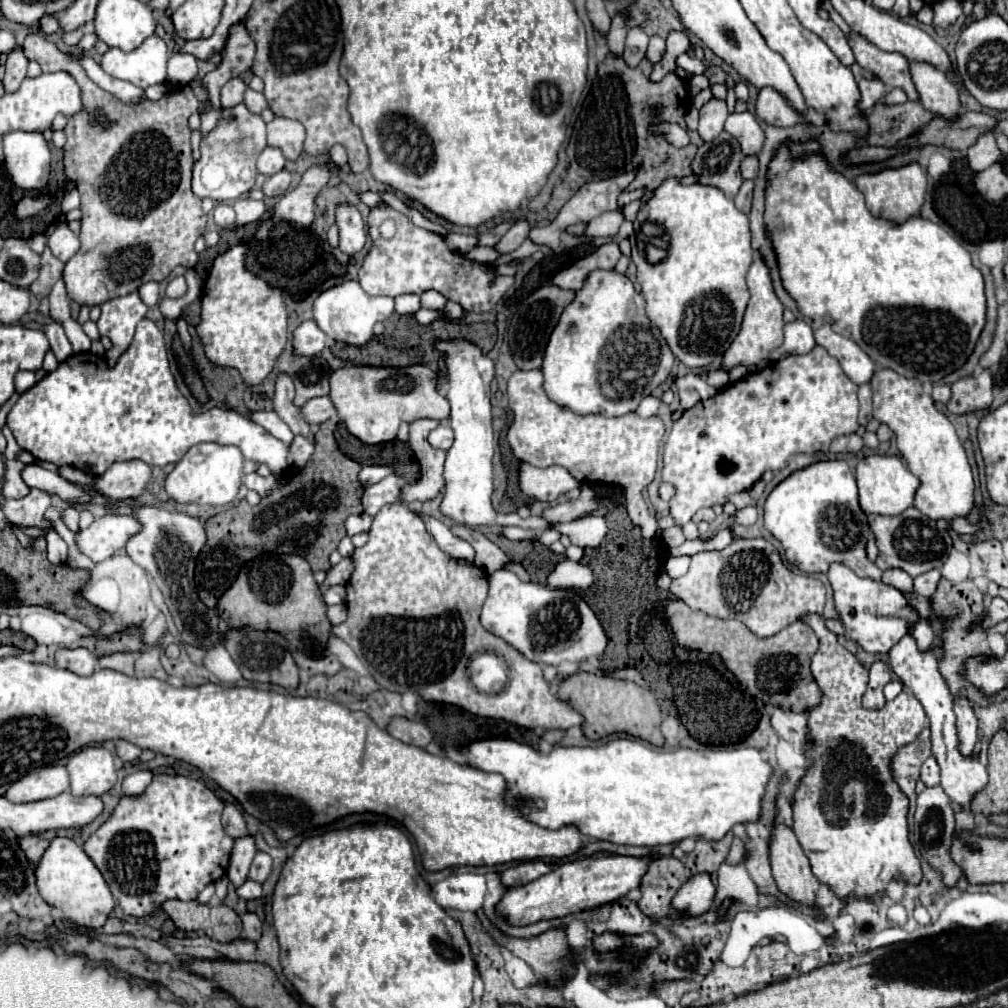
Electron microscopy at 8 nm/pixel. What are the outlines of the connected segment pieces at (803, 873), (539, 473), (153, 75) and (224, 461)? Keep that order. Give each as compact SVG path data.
M776 822L770 838L770 866L778 890L796 902L814 906L818 880L810 870L810 862L794 834L786 824Z
M520 462L520 490L536 500L552 502L560 494L578 488L578 482L562 466L536 468L528 462Z
M154 34L132 52L108 48L108 52L100 60L100 66L114 78L128 80L140 88L148 88L166 80L166 60L166 42Z
M202 442L192 446L184 458L166 476L166 492L172 500L180 504L200 504L200 506L224 506L236 500L240 478L242 478L244 458L236 446L220 446L216 442Z

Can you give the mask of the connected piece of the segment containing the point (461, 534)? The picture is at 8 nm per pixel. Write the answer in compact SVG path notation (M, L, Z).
M458 524L450 526L450 532L452 532L454 536L458 536L458 538L466 540L466 542L476 550L474 562L476 562L476 566L478 566L480 570L484 570L486 574L492 574L494 570L502 568L502 566L508 562L506 554L504 554L494 542L490 542L484 534L476 532L476 530L468 528L468 526L458 526Z

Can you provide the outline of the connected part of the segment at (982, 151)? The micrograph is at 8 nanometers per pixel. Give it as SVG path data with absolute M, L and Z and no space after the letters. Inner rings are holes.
M990 132L990 148L968 148L968 162L970 162L970 168L976 172L992 166L998 160L998 156L1000 156L1000 150L996 148L996 140L992 132Z

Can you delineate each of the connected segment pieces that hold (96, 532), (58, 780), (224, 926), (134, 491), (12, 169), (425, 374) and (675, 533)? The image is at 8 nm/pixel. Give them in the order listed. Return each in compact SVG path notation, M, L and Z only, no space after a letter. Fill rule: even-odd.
M104 516L100 520L94 520L90 524L90 528L78 532L78 546L92 562L102 562L102 560L110 558L112 554L116 554L118 550L122 550L126 540L132 534L136 534L138 530L140 530L140 524L132 516Z
M50 764L10 784L10 788L6 790L6 798L10 802L34 802L58 796L68 788L70 788L70 776L66 766Z
M166 900L162 910L172 918L180 930L202 930L218 942L232 942L240 938L240 916L226 904L200 904L196 900Z
M142 460L116 462L102 476L94 478L94 486L108 498L138 498L144 492L150 474L152 468Z
M14 130L4 136L6 170L24 190L42 190L50 172L50 148L42 132Z
M348 364L330 376L330 398L346 422L350 434L364 444L390 442L398 434L400 422L432 418L444 422L450 418L450 404L438 392L438 374L424 364L390 368L390 366L358 366Z
M677 526L663 530L661 538L668 548L678 547L686 540L681 528Z

